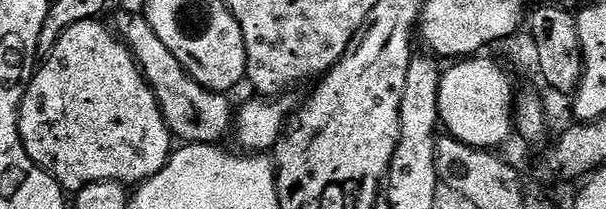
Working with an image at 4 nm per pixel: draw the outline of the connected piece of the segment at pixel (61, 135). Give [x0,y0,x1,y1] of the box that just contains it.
[19,17,173,193]

